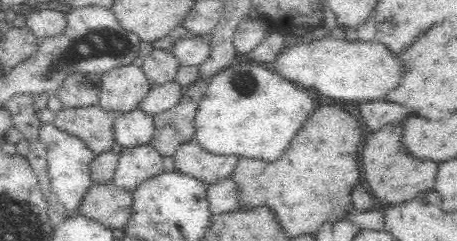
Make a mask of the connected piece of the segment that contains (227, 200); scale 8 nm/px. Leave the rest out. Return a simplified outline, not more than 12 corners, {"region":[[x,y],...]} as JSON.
{"region":[[232,176],[208,186],[214,215],[239,211],[242,191]]}

